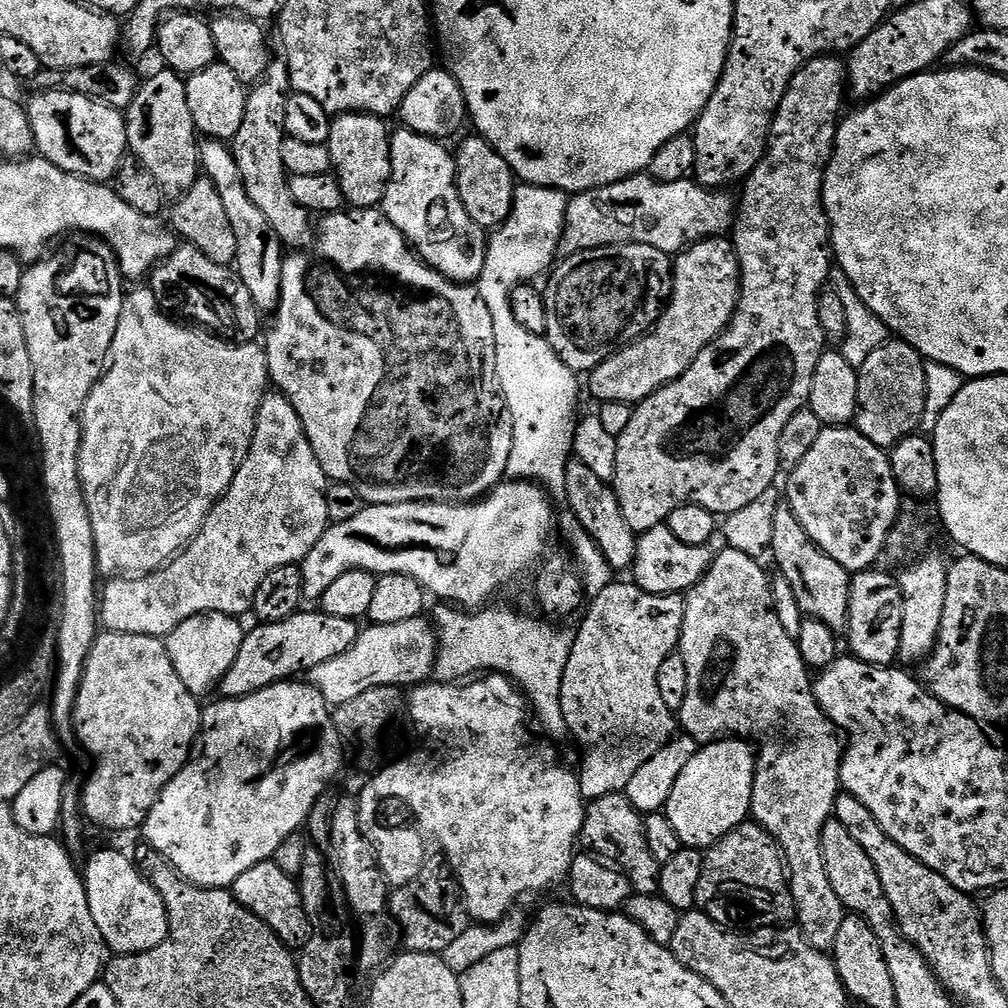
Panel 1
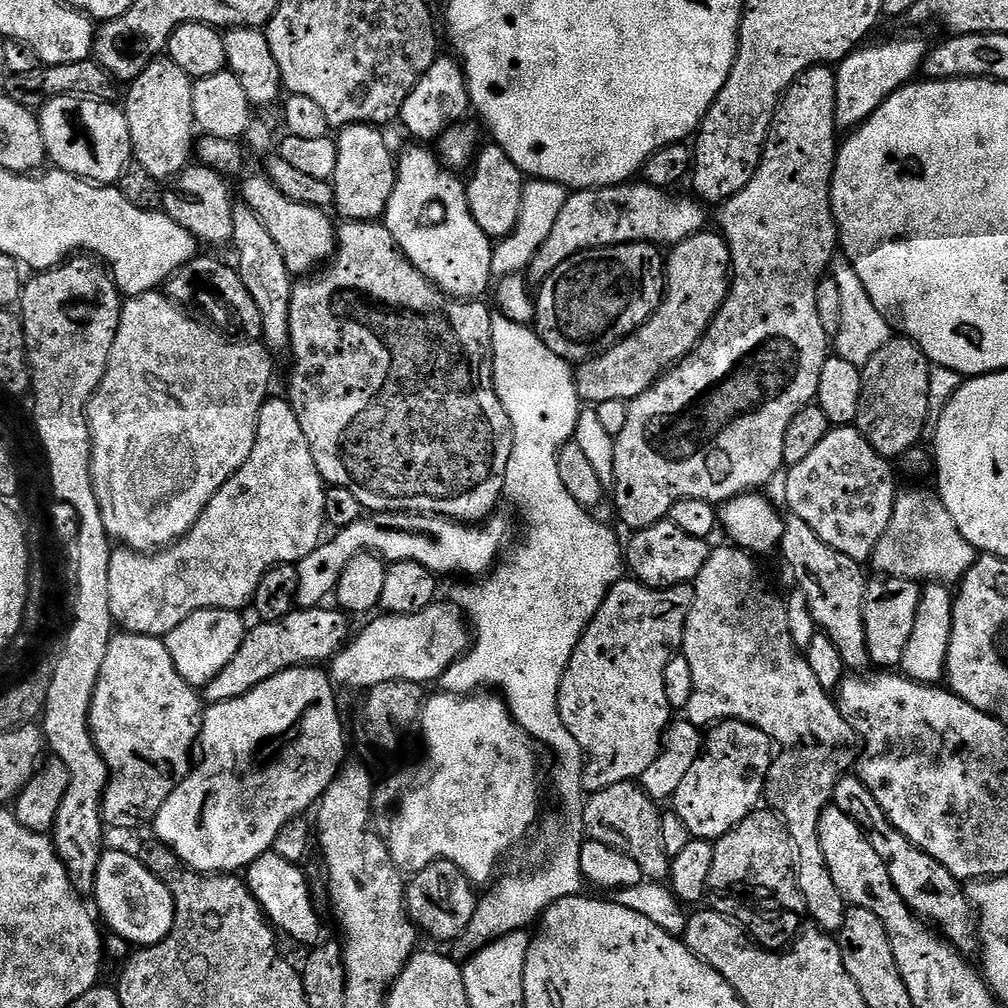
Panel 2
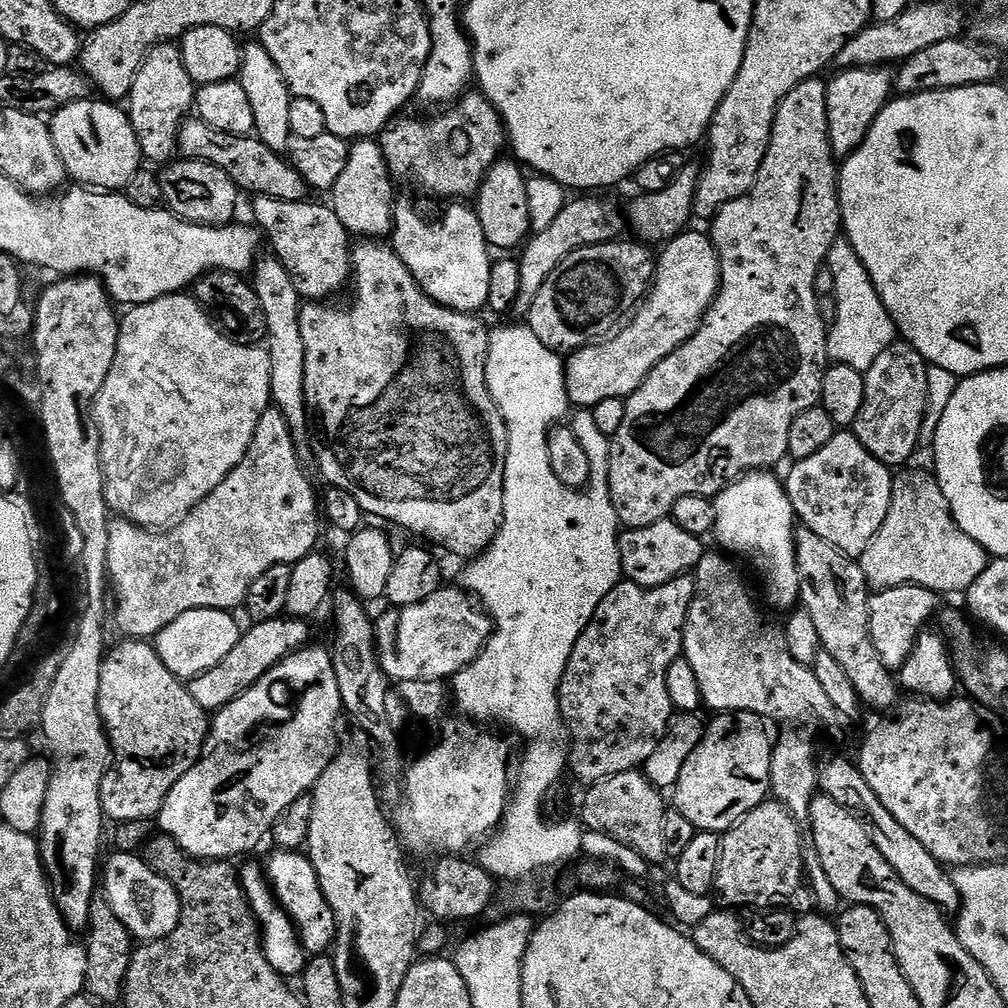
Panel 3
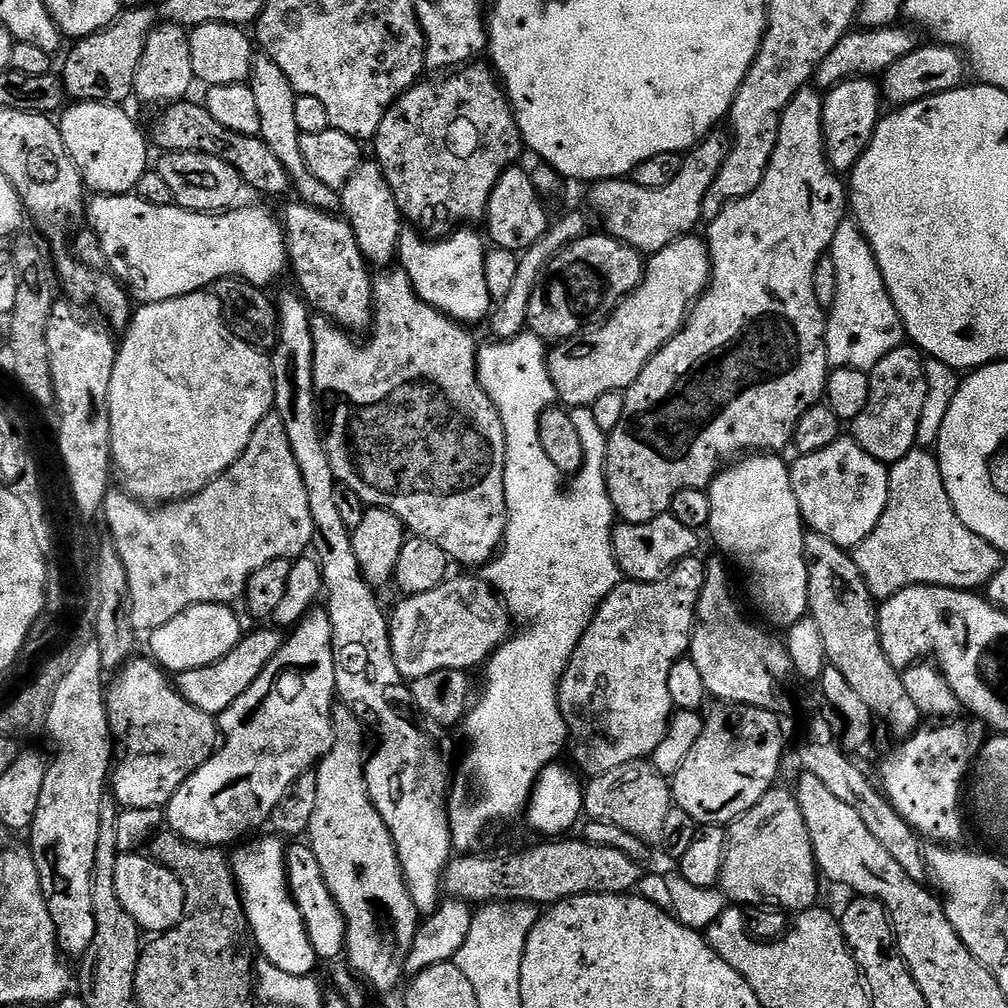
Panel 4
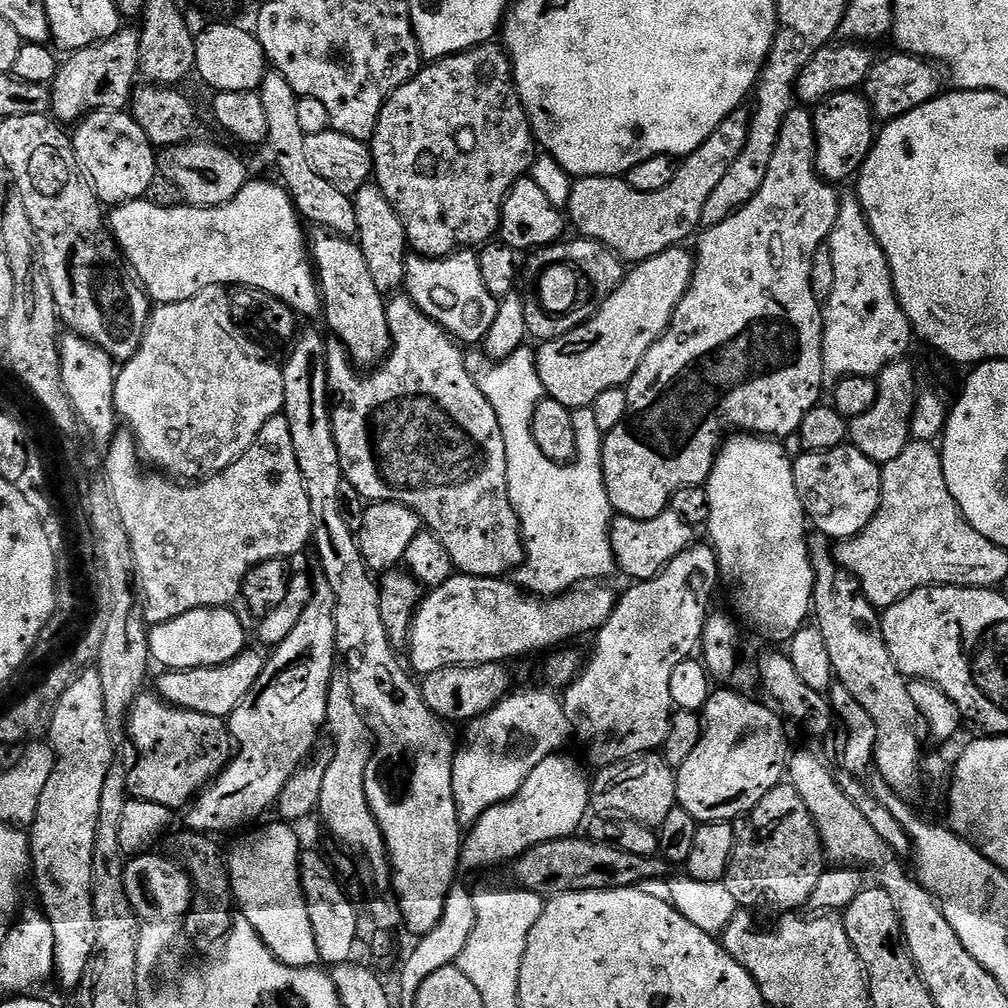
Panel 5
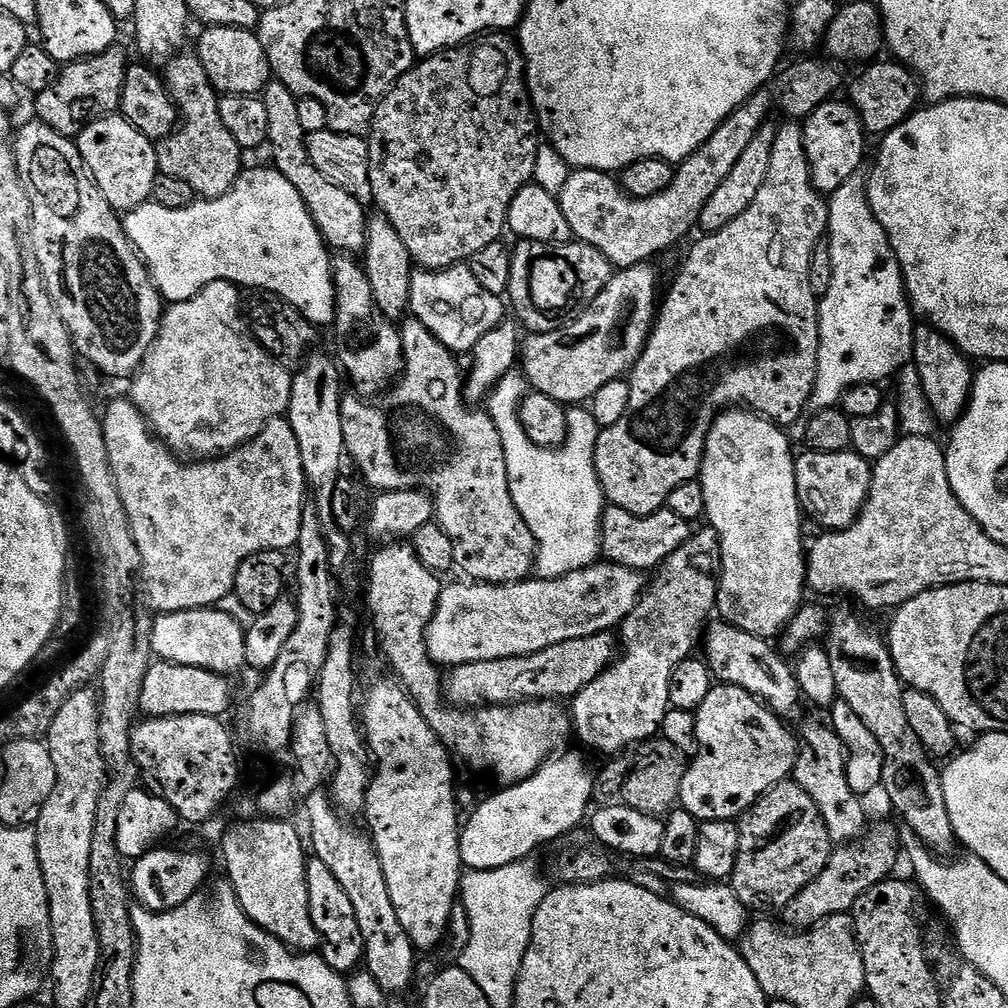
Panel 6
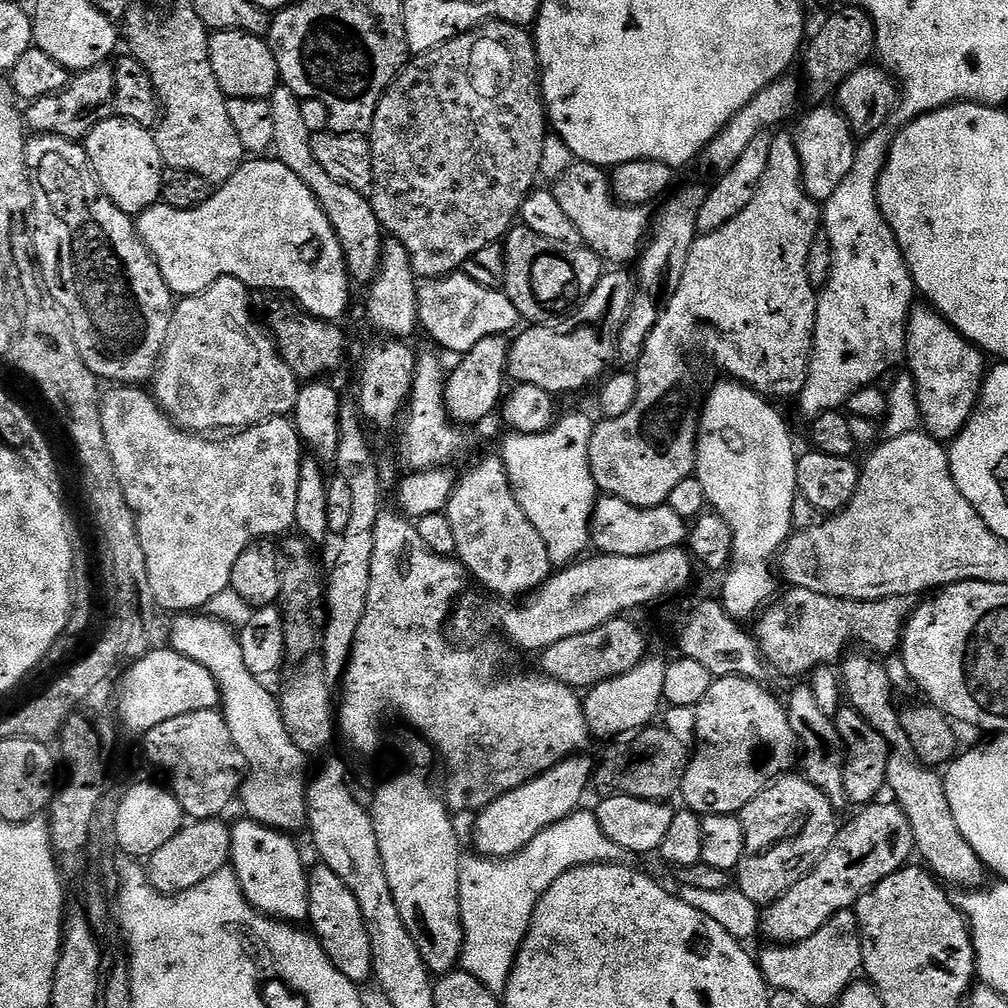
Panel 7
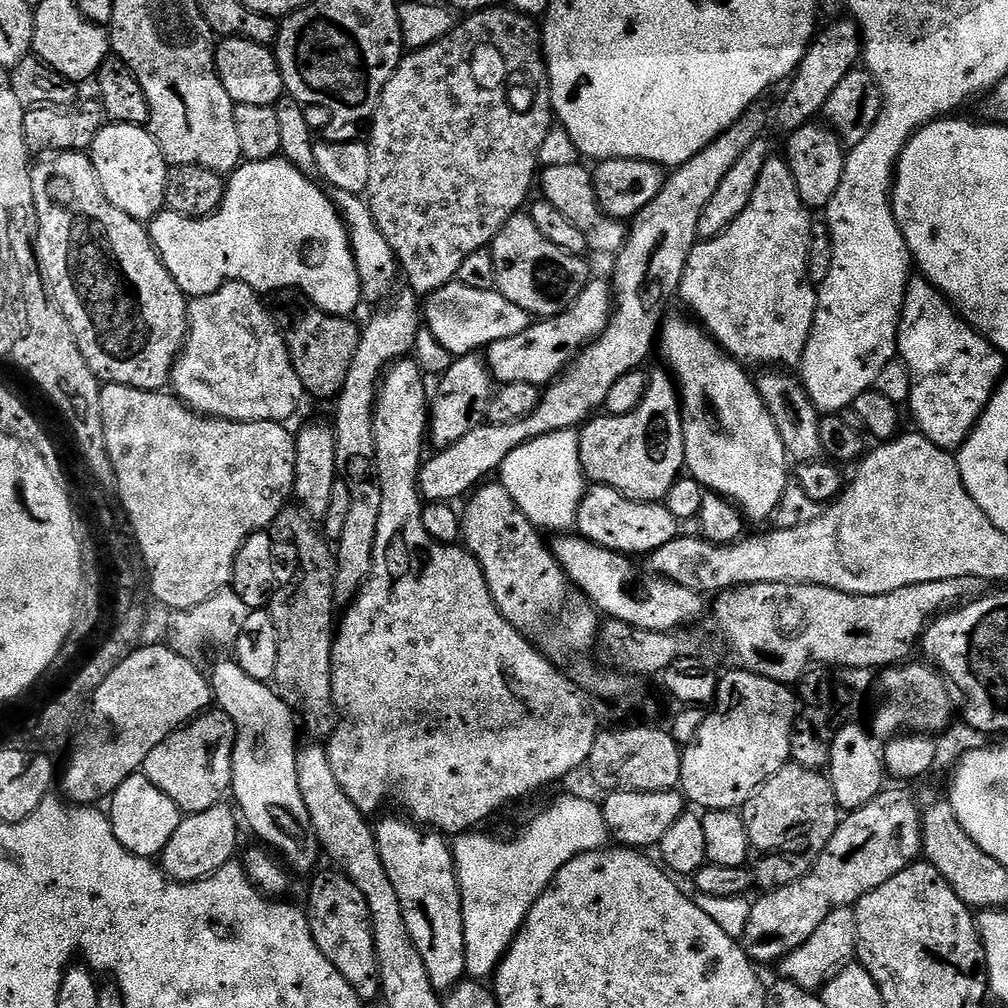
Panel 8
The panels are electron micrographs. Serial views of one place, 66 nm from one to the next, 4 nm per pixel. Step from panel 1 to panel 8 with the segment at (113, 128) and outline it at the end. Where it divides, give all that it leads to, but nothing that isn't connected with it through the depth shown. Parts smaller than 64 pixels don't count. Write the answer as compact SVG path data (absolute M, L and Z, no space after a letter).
M105 123L104 129L94 138L90 155L106 198L118 206L122 214L130 214L130 218L141 222L150 222L158 213L165 211L170 165L147 127Z

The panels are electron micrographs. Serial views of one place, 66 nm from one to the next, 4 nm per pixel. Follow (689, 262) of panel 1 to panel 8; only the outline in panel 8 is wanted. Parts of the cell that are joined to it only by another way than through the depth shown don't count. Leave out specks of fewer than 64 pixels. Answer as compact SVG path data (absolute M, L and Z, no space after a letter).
M589 279L584 292L569 306L567 312L559 312L551 318L529 323L522 334L514 338L502 338L488 345L486 359L488 371L497 385L514 382L530 382L537 386L547 386L575 361L589 342L600 339L612 316L614 291L607 279Z

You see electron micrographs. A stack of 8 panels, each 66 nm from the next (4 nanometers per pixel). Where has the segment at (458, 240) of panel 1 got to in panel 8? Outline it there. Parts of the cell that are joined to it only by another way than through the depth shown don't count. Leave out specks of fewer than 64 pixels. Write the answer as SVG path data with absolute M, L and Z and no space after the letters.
M459 282L442 286L427 297L422 316L427 331L429 328L433 338L446 351L452 352L453 357L480 352L502 338L514 338L514 334L522 334L522 330L526 330L530 323L528 312L514 306L514 302L510 302L502 293L474 290Z

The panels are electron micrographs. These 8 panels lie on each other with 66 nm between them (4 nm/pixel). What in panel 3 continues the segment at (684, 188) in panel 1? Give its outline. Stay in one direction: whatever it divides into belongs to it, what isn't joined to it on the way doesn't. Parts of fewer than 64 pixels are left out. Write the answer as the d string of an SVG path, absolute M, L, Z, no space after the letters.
M596 194L581 196L584 196L581 200L569 199L562 214L558 214L558 218L554 218L554 222L546 226L546 230L536 232L519 253L522 282L518 289L514 312L515 315L520 315L520 318L527 317L530 306L534 306L534 298L538 298L538 290L546 286L546 278L550 278L550 274L554 274L554 270L558 270L558 266L562 266L562 262L566 262L566 258L570 258L574 250L608 244L611 240L619 240L625 235L626 216L621 209L619 212L610 201L599 200L596 197L599 195Z

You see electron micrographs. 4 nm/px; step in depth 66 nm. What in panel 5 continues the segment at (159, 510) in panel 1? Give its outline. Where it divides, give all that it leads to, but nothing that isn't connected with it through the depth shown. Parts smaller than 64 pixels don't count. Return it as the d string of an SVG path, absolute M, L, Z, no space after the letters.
M215 284L194 294L194 298L186 298L186 302L174 302L153 307L140 348L134 354L134 358L123 361L122 367L117 371L116 385L114 386L117 417L123 423L124 420L128 423L125 424L127 431L131 432L136 440L136 451L140 453L141 457L147 463L149 460L152 463L149 465L155 466L169 478L175 478L180 482L199 482L226 471L239 456L246 454L250 450L254 438L258 438L262 426L266 426L266 422L270 422L270 418L281 415L284 411L284 369L279 363L275 364L263 350L265 351L257 341L252 340L236 325L236 319L232 317L232 297L227 287Z

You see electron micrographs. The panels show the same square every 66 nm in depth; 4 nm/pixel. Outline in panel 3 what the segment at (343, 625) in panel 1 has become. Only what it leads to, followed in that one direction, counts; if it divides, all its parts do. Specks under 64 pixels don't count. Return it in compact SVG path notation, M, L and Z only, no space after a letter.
M281 618L255 623L248 633L241 635L226 658L190 680L188 689L194 702L201 704L205 712L215 714L242 694L246 694L246 690L257 684L275 664L309 643L308 624L309 621L304 618Z

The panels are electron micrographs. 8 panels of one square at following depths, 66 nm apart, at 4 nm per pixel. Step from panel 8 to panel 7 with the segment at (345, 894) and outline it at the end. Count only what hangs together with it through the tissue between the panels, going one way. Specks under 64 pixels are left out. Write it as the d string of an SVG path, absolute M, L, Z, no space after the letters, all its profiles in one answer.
M323 866L309 871L308 875L308 919L310 931L326 950L330 962L343 976L350 978L358 986L373 979L372 951L370 950L370 934L366 930L366 922L362 918L362 909L358 906L358 898L350 894L346 882L334 874L334 870Z

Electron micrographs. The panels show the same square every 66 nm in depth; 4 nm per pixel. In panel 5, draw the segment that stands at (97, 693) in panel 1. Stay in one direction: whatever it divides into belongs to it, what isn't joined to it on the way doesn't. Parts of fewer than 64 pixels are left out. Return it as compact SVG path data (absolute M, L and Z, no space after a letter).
M141 694L133 702L126 725L136 748L136 761L128 770L128 795L133 800L158 802L158 806L184 810L232 761L232 733L221 717L173 708L159 695L148 695Z

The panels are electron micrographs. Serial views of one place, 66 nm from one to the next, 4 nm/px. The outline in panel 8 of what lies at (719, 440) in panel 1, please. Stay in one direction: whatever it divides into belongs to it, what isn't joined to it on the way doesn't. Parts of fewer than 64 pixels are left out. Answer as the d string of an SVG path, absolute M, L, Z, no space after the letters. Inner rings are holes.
M769 155L766 166L762 166L762 178L758 178L758 186L754 186L754 194L750 198L750 206L738 214L738 218L722 234L718 234L713 240L700 240L694 246L690 258L686 262L684 277L680 283L678 293L679 303L684 303L689 308L687 311L707 331L716 339L716 343L732 357L733 360L739 360L745 366L751 364L768 364L764 366L788 366L784 364L799 365L800 360L804 357L806 342L812 333L812 323L816 317L816 293L811 280L808 279L808 256L812 253L812 234L814 223L812 224L813 213L802 202L800 191L796 185L794 174L790 170L787 159L783 155ZM667 371L648 376L648 391L630 414L596 414L579 429L578 454L585 481L610 486L638 502L655 504L680 479L684 466L684 409L677 385Z

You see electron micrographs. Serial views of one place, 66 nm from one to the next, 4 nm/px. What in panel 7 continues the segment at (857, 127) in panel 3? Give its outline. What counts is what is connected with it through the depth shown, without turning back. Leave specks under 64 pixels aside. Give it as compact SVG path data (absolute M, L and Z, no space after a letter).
M816 106L813 112L805 111L795 121L797 124L794 129L798 162L802 168L800 177L806 194L817 202L828 200L830 194L842 186L842 178L846 178L846 174L850 174L850 166L854 166L858 147L857 137L853 136L852 127L844 113L835 106L824 107L828 106Z

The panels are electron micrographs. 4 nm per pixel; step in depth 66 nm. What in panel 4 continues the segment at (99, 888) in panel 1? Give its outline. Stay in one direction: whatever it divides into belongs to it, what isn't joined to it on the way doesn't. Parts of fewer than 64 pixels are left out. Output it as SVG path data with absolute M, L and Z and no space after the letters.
M121 854L114 866L114 886L118 890L118 902L130 914L137 927L145 933L169 932L184 913L184 891L182 882L170 870L156 863L147 855Z

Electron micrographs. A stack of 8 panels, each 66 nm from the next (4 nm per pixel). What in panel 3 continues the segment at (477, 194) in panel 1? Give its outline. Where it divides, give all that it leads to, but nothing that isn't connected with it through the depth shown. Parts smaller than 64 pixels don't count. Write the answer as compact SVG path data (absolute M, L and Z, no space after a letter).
M512 158L497 160L493 168L486 174L474 200L474 211L478 222L482 222L482 234L488 239L488 243L493 249L512 250L508 248L516 247L519 249L529 239L533 226L528 182L529 177L526 175L525 169Z

